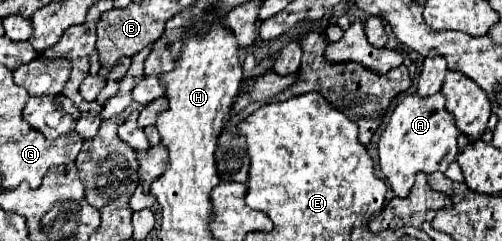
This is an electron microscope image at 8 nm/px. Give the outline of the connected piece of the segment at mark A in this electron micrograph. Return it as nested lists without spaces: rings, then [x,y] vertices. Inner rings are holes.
[[[418,94],[402,96],[388,128],[382,132],[378,142],[380,170],[390,182],[394,194],[398,198],[406,198],[414,186],[418,172],[446,172],[446,168],[456,160],[458,154],[458,134],[460,132],[456,128],[454,116],[450,116],[444,108],[444,94],[434,94],[428,98],[420,98]]]

